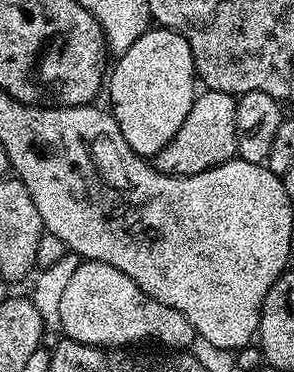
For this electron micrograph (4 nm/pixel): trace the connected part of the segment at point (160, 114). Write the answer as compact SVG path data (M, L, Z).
M151 28L141 34L132 48L117 55L116 61L108 74L109 109L120 128L120 136L128 140L128 148L142 158L153 159L180 132L180 124L184 124L194 103L196 71L192 48L174 30Z

